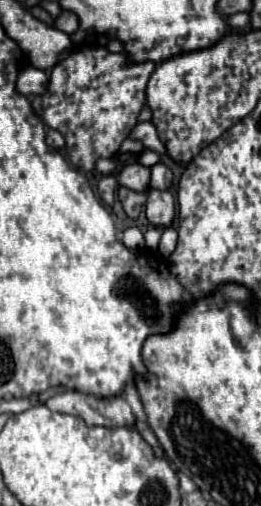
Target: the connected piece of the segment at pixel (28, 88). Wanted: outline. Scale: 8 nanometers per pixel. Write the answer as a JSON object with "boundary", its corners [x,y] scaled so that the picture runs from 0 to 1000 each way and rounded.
{"boundary":[[[115,128],[77,140],[69,160],[61,160],[61,180],[100,192],[123,192],[123,188],[161,188],[176,180],[176,168],[184,168],[176,140]]]}

